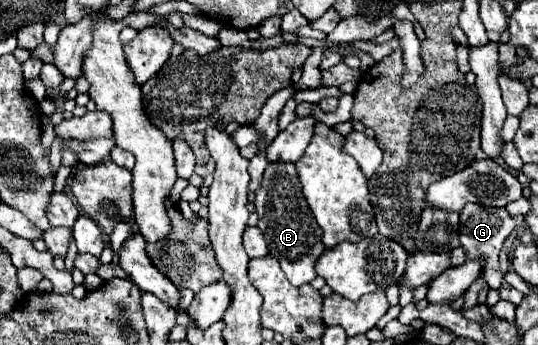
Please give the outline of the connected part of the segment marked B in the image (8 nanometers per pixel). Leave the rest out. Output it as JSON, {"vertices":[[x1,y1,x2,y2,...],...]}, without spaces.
{"vertices":[[292,162,268,164,264,178,260,182,260,188,254,192,254,204,256,204,256,214,258,214,258,228,266,236,270,256,278,258,286,278,294,286,312,282,316,278,314,264,326,246,322,244,322,230,316,224,310,208,306,206,306,198,298,182,296,166]]}

